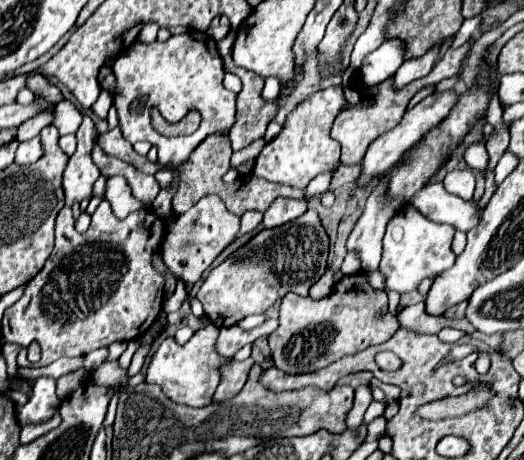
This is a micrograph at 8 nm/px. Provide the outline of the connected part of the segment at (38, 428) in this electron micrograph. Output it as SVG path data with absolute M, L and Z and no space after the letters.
M54 413L50 419L46 419L42 423L28 423L28 425L24 425L22 433L20 433L20 443L30 443L32 439L38 439L40 435L52 431L58 423L60 423L60 415Z

